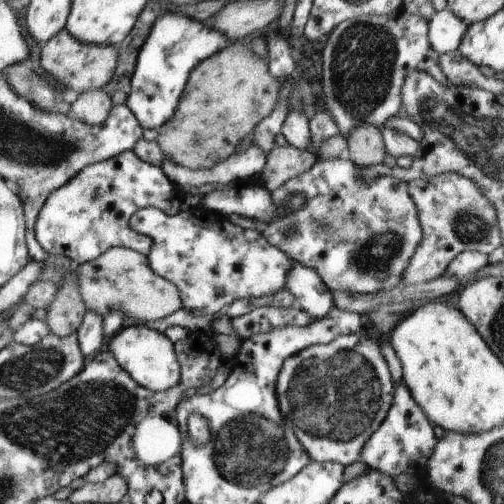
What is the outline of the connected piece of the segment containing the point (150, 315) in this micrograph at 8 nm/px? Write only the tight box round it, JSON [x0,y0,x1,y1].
[67,248,181,326]

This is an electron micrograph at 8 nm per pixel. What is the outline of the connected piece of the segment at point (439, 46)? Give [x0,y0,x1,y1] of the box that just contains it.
[427,10,467,54]

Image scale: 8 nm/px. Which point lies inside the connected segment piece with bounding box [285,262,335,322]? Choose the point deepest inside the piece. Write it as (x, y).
(311, 296)

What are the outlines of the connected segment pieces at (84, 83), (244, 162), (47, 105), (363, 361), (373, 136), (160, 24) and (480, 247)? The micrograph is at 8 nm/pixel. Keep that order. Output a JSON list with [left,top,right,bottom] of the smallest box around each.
[[39,28,117,96],[161,144,267,188],[5,60,71,114],[275,334,395,466],[347,126,387,168],[127,14,227,130],[401,174,501,286]]

